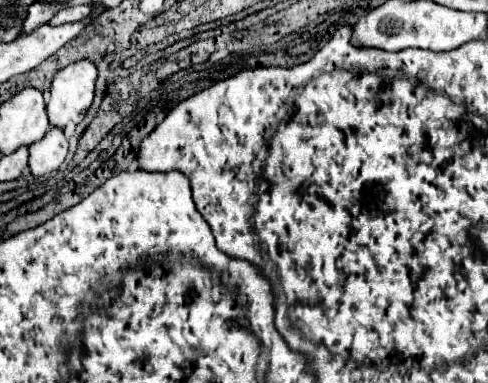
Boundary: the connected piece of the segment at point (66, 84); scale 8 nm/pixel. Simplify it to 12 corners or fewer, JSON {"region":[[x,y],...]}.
{"region":[[89,60],[55,74],[49,122],[79,124],[91,102],[97,68]]}

